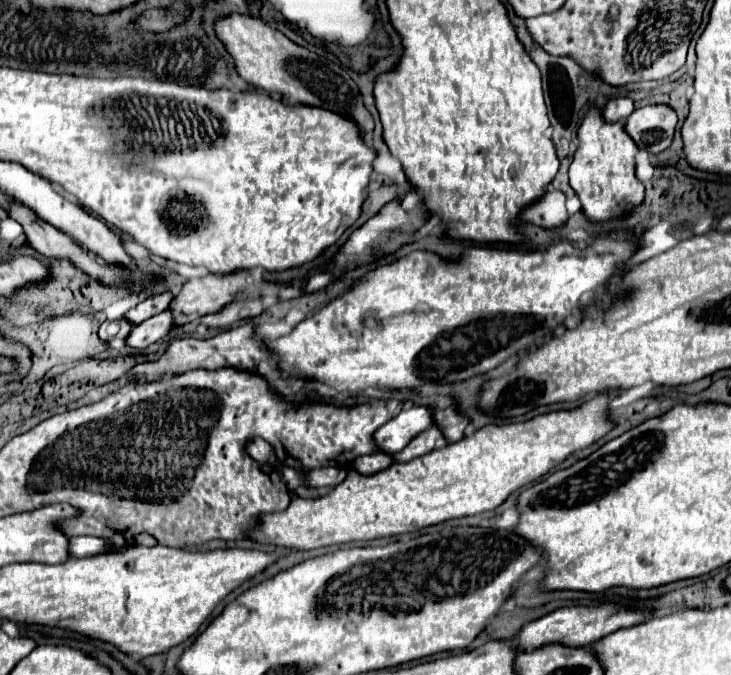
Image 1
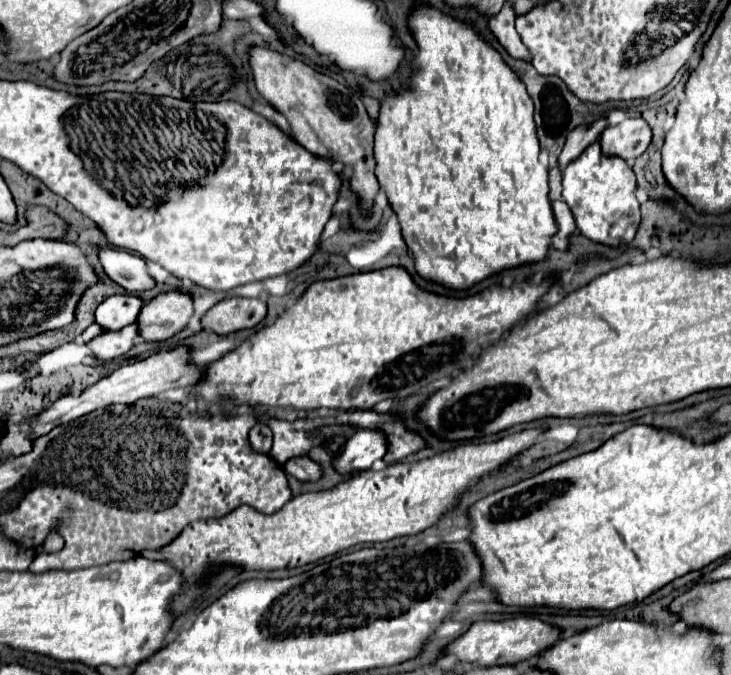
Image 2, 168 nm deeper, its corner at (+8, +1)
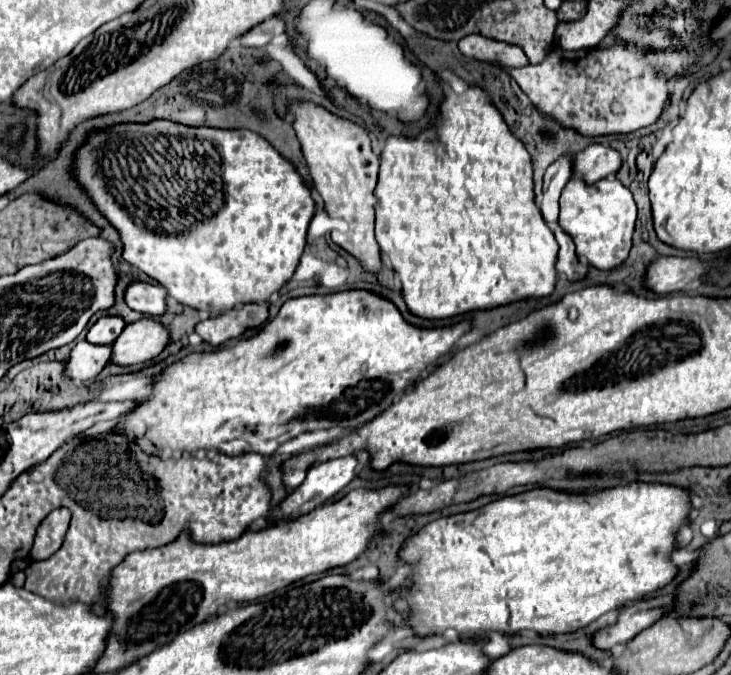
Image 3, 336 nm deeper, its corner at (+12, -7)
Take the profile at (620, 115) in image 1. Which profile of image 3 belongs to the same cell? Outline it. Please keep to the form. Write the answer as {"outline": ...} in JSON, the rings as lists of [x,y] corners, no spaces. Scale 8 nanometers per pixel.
{"outline":[[[560,158],[546,170],[540,212],[542,212],[544,220],[548,222],[548,226],[552,230],[558,226],[558,198],[560,198],[560,192],[570,178],[572,178],[572,158]]]}

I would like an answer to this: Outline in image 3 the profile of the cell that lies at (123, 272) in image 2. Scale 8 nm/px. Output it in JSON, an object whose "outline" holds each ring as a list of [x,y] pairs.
{"outline":[[[134,282],[126,288],[126,304],[146,316],[158,318],[166,312],[166,290],[162,286],[152,286],[144,282]]]}

